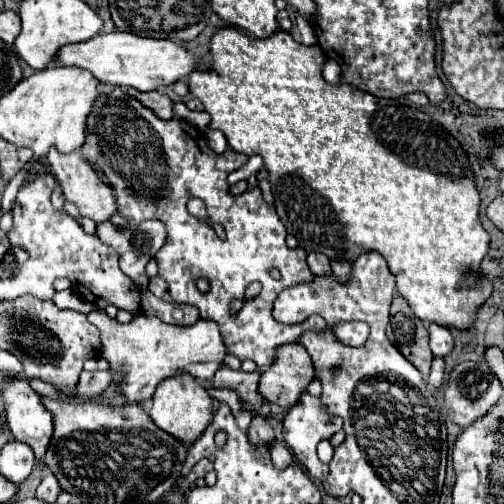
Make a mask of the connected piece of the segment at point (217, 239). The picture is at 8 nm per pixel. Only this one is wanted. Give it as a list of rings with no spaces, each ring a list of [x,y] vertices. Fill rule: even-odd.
[[[116,87],[112,91],[112,101],[110,101],[110,95],[106,93],[102,93],[94,101],[94,107],[86,119],[86,141],[80,153],[84,155],[86,161],[96,165],[98,169],[108,169],[108,165],[112,165],[112,189],[114,189],[120,213],[128,219],[124,225],[126,229],[136,227],[146,219],[160,219],[164,223],[168,237],[162,249],[156,253],[158,275],[168,283],[168,293],[174,303],[196,305],[200,309],[202,319],[210,319],[218,323],[230,355],[236,355],[240,361],[250,359],[258,367],[266,367],[272,363],[274,349],[278,345],[296,343],[296,339],[304,331],[320,331],[326,327],[326,321],[320,315],[310,315],[308,319],[296,325],[284,325],[272,317],[272,303],[278,297],[278,293],[296,281],[302,281],[302,283],[310,281],[312,273],[308,269],[306,251],[302,247],[296,247],[298,251],[290,249],[288,255],[284,255],[282,259],[282,221],[278,219],[274,205],[268,205],[262,199],[260,187],[248,189],[242,195],[230,193],[226,177],[230,171],[236,171],[248,161],[246,155],[234,153],[234,151],[222,153],[222,155],[214,153],[208,147],[208,141],[200,129],[196,127],[192,129],[190,123],[182,119],[178,121],[158,119],[154,111],[148,111],[148,107],[142,107],[142,103],[138,103],[138,99],[134,99],[132,95],[126,95],[126,87]],[[192,197],[198,197],[204,201],[208,221],[196,219],[194,215],[188,213],[186,203]],[[198,279],[208,281],[210,289],[206,293],[198,291],[196,287]],[[254,281],[260,281],[264,289],[254,299],[246,299],[246,289]],[[236,299],[242,301],[244,305],[238,313],[232,313],[230,305]]]

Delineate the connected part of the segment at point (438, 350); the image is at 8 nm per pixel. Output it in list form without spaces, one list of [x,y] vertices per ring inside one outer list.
[[[430,323],[428,333],[430,333],[430,349],[432,349],[432,353],[440,355],[440,357],[446,357],[452,351],[452,347],[454,347],[452,331],[442,327],[442,325]]]

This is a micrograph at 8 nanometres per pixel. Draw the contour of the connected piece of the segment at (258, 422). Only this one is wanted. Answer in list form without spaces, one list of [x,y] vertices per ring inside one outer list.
[[[254,417],[252,425],[250,425],[250,431],[248,431],[248,437],[250,437],[250,443],[254,447],[258,447],[258,445],[270,445],[274,441],[274,431],[268,425],[268,419]]]

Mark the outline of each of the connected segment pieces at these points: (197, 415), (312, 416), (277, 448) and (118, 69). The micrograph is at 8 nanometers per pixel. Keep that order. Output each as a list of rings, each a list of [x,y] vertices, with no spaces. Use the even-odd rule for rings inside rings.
[[[174,375],[174,379],[164,379],[156,387],[152,395],[150,417],[160,429],[174,435],[176,439],[184,443],[194,443],[202,435],[202,431],[212,423],[212,399],[198,379],[190,375]]]
[[[298,399],[298,403],[294,407],[290,407],[290,411],[284,417],[284,441],[286,441],[286,445],[292,449],[292,453],[302,463],[302,467],[310,473],[310,477],[316,479],[316,481],[320,481],[320,483],[328,475],[328,465],[320,463],[320,459],[316,455],[316,445],[322,439],[332,437],[338,429],[340,429],[340,423],[336,419],[330,421],[328,413],[324,411],[322,403],[318,403],[318,401],[300,401]]]
[[[274,441],[270,445],[270,457],[273,466],[278,470],[283,470],[288,467],[294,461],[293,454],[290,453],[290,449],[278,441]]]
[[[124,31],[100,33],[88,41],[66,45],[58,49],[54,63],[66,67],[78,67],[90,71],[100,83],[126,85],[140,91],[154,91],[164,85],[188,77],[196,69],[196,59],[178,43],[168,39],[146,39]]]

